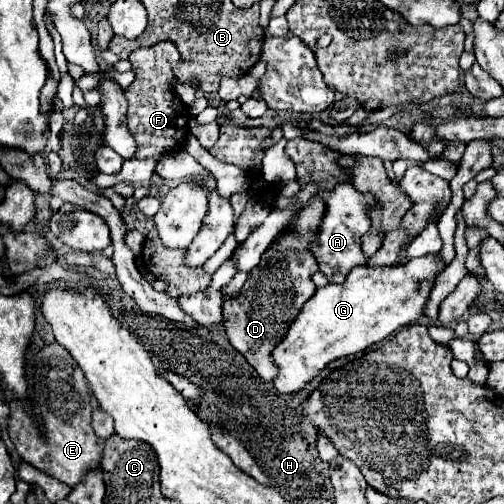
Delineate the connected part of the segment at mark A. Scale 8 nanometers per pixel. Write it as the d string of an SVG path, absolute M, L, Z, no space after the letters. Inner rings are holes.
M349 183L337 185L333 191L321 191L315 185L307 185L305 189L301 189L295 195L295 205L309 201L313 195L321 195L325 199L327 211L325 211L325 219L317 231L317 241L313 243L311 251L315 253L315 257L319 261L319 269L329 279L329 283L341 283L341 281L345 281L347 273L353 267L367 263L367 259L361 251L361 235L365 235L369 225L371 225L369 215L367 215L367 207L373 205L373 195L359 193Z

